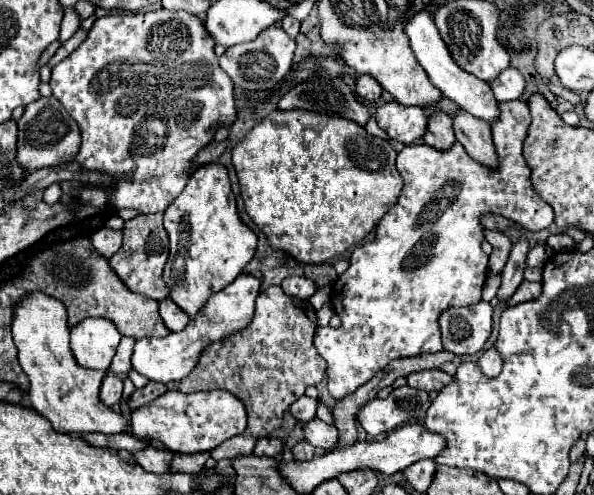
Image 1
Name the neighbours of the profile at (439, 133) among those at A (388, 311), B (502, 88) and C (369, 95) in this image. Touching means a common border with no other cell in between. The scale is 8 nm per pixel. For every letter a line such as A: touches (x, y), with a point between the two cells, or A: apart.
A: touches (437, 147)
B: apart
C: apart

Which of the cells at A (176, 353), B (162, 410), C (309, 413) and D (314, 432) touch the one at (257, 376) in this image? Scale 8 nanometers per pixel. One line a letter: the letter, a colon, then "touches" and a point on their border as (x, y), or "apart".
A: touches (224, 340)
B: touches (230, 393)
C: touches (295, 401)
D: apart

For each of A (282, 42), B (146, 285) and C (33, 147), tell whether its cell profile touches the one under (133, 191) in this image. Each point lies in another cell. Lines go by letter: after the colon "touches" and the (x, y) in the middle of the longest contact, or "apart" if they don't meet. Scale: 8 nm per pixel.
A: touches (224, 72)
B: touches (152, 212)
C: touches (74, 121)

